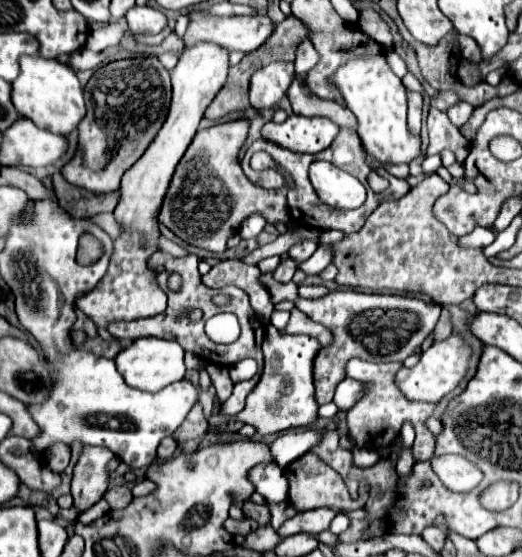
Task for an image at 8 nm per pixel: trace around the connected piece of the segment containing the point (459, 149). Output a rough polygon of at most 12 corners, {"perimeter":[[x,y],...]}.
{"perimeter":[[436,108],[428,114],[428,156],[452,151],[457,162],[470,142]]}

